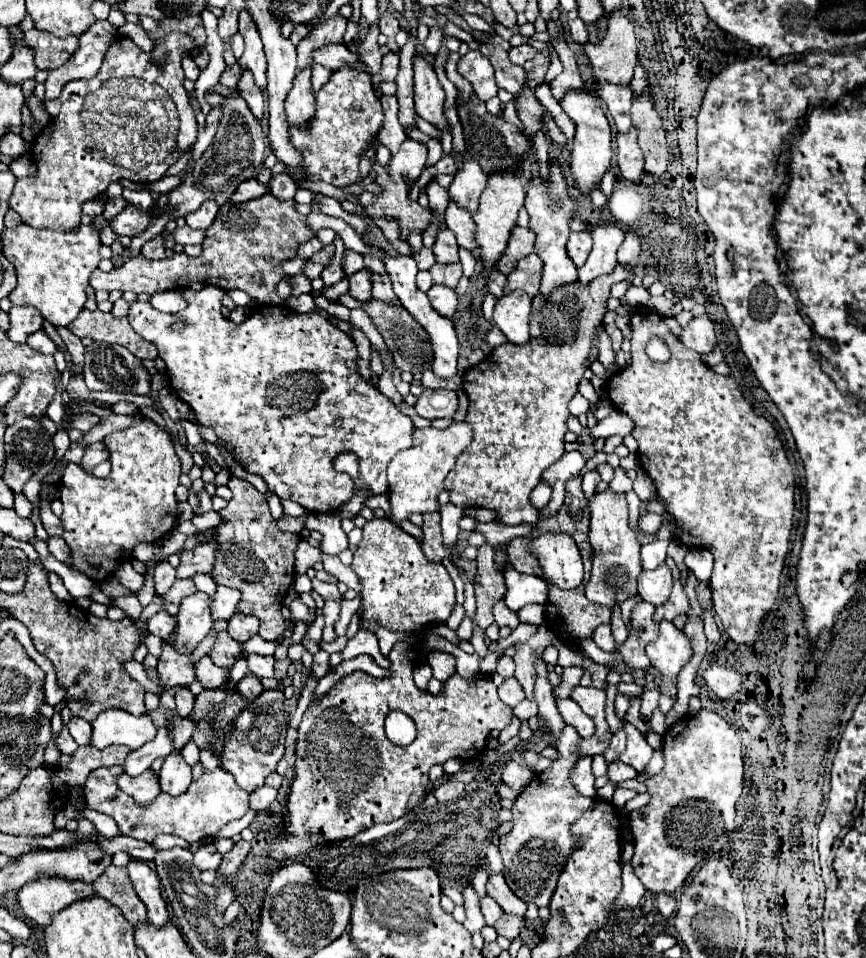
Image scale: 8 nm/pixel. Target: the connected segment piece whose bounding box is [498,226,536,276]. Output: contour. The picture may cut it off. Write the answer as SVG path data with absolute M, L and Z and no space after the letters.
M514 228L512 234L510 234L510 240L508 240L508 246L506 246L506 252L502 254L502 260L498 260L498 270L502 274L510 274L512 268L516 266L516 262L522 258L522 256L528 256L534 248L534 232L530 228Z

